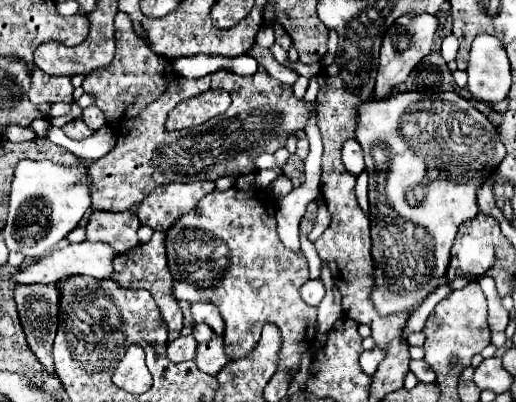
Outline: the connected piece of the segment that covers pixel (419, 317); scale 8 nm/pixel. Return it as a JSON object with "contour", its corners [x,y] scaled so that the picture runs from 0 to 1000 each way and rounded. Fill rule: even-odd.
{"contour":[[[857,704],[853,709],[853,719],[845,719],[826,749],[822,749],[822,759],[814,759],[814,769],[806,774],[806,779],[798,779],[795,784],[795,794],[791,794],[791,808],[783,813],[783,853],[791,853],[791,833],[798,828],[798,823],[818,823],[818,813],[822,813],[822,799],[829,794],[829,784],[837,779],[837,769],[841,769],[841,759],[845,754],[853,754],[853,744],[860,744],[864,734],[872,734],[876,729],[876,719],[872,719],[872,709],[868,704]]]}

